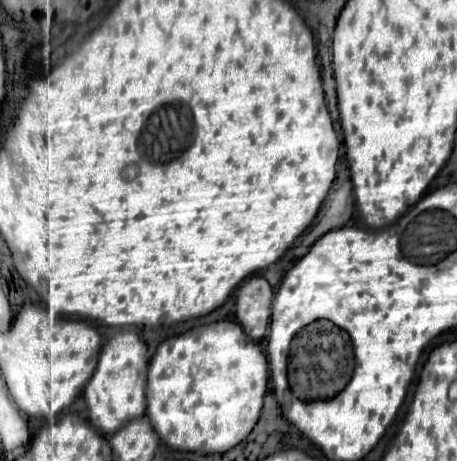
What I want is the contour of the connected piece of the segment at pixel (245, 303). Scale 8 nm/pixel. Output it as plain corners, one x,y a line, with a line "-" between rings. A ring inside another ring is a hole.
253,275
249,277
237,293
235,299
235,315
245,329
245,333
253,339
259,341
263,339
271,315
271,299
273,299
273,289
267,283
267,279

